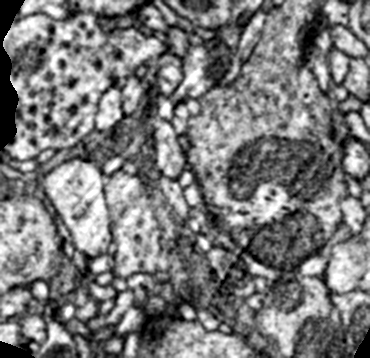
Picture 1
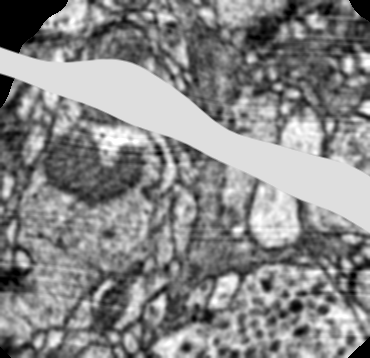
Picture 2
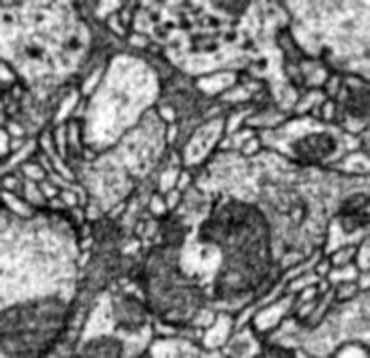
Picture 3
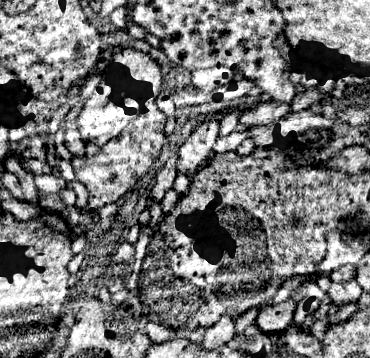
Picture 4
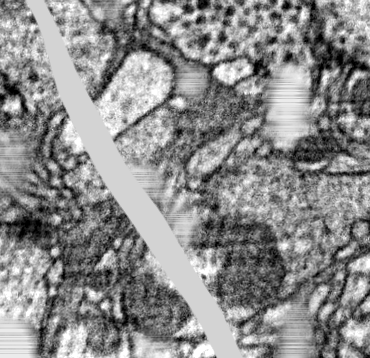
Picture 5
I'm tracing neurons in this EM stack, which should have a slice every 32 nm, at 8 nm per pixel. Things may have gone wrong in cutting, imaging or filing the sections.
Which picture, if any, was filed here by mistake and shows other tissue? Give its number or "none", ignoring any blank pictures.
none

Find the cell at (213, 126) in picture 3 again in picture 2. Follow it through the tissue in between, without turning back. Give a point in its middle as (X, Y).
(184, 206)

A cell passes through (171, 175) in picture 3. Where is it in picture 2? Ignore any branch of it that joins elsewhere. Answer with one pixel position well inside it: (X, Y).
(185, 175)

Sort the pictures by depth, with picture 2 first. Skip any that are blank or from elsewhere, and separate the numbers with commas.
2, 5, 1, 4, 3

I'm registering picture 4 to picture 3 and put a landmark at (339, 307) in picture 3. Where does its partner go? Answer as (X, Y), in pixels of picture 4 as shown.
(344, 319)

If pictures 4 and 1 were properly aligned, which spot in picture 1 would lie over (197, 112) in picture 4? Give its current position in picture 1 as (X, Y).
(136, 131)

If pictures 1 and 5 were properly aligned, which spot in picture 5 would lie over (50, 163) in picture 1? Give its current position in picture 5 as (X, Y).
(158, 46)

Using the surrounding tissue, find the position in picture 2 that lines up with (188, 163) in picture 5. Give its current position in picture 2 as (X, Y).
(194, 199)

